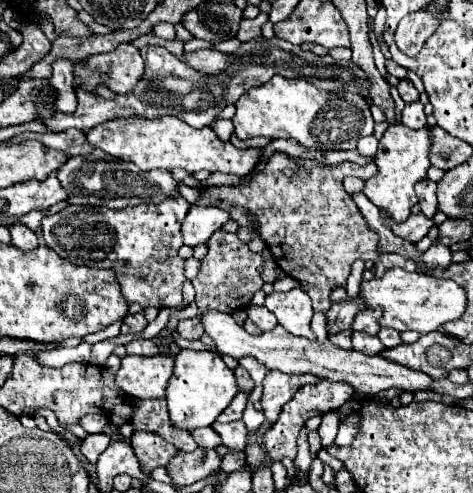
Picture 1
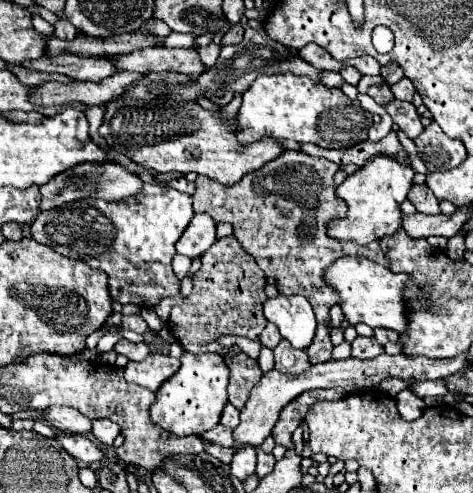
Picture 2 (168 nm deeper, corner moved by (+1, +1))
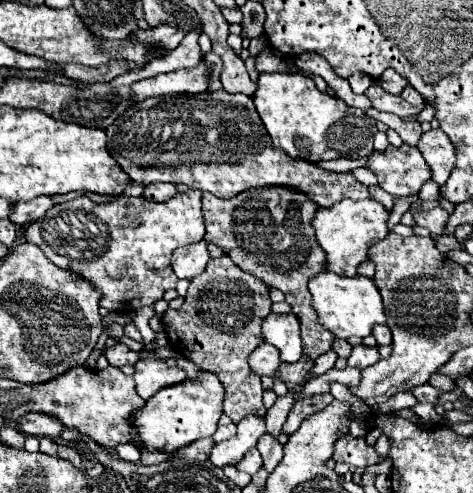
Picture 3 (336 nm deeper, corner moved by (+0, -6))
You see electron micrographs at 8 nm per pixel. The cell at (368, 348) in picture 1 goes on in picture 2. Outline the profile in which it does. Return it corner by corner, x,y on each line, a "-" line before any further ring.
361,335
355,337
351,347
353,347
353,357
357,357
357,359
373,359
373,357
377,357
377,355
381,355
385,351
375,341
375,337
361,337

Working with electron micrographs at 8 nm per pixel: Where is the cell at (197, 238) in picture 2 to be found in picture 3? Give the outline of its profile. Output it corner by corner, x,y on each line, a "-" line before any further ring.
204,240
200,244
180,246
172,254
172,270
176,272
178,278
192,280
194,276
198,276
198,274
204,272
208,260
210,260
210,256
208,256

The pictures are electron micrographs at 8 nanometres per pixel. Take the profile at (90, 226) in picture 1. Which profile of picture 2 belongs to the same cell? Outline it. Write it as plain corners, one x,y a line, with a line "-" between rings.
143,185
143,193
127,199
127,201
75,201
67,203
63,207
41,211
37,219
31,223
31,235
39,243
51,243
61,255
67,255
69,259
77,259
87,263
93,269
101,269
109,275
109,291
111,297
123,305
135,303
139,307
155,307
165,297
179,295
181,281
173,273
171,259
175,255
175,243
185,231
193,217
191,207
191,195
179,193
173,187
163,185

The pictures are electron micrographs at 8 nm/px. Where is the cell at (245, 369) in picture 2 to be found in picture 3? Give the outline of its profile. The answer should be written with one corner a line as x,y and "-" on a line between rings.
222,256
210,260
206,270
190,282
182,308
166,310
162,318
170,348
220,380
224,386
224,414
234,424
250,414
266,416
260,376
248,372
248,356
262,344
260,324
270,314
270,306
268,286
236,268
230,256

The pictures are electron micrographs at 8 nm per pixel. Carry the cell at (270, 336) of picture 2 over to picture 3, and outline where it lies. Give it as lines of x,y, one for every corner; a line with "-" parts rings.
260,344
248,358
250,370
258,376
272,376
272,372
280,366
280,360
276,356
276,348
268,344

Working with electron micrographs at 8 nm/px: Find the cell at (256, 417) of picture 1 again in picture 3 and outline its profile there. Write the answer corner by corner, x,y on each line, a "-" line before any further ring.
256,448
248,450
248,454
246,454
238,464
236,464
236,468
238,468
240,472
256,474
256,472
262,468
262,456
260,456
260,452
258,452

